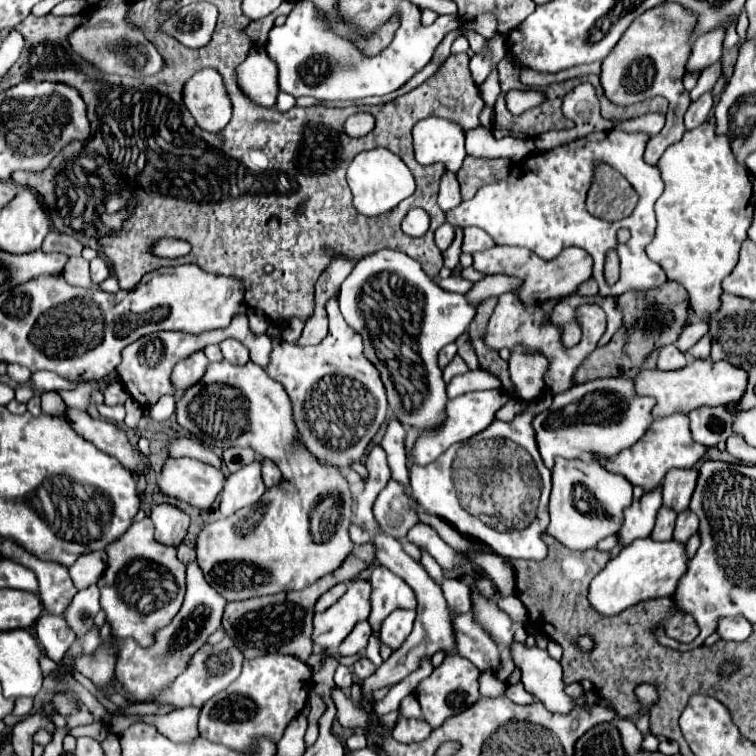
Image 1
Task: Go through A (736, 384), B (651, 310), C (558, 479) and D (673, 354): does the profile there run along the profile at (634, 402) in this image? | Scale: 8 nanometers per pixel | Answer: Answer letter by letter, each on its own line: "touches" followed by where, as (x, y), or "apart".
A: touches (644, 395)
B: touches (601, 377)
C: touches (568, 459)
D: apart

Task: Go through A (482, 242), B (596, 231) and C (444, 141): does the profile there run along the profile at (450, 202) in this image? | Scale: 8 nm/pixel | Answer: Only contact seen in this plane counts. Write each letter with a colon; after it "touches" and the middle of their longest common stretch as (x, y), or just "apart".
A: apart
B: touches (455, 207)
C: touches (450, 171)

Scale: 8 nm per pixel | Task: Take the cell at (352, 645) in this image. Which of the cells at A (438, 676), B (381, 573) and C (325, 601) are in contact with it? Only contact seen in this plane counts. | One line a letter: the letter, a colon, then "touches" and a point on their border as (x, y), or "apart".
A: apart
B: touches (369, 635)
C: apart

